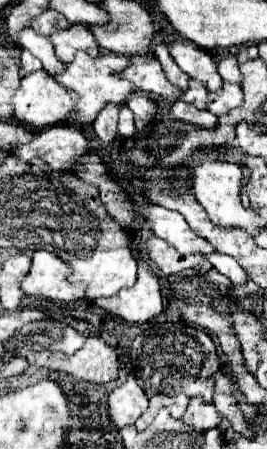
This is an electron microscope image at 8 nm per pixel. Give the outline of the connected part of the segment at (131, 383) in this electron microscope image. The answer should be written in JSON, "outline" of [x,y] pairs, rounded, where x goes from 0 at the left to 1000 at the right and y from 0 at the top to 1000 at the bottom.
{"outline":[[[479,840],[464,857],[434,862],[404,884],[404,920],[442,955],[509,942],[509,933],[554,911],[554,884],[502,840]]]}

